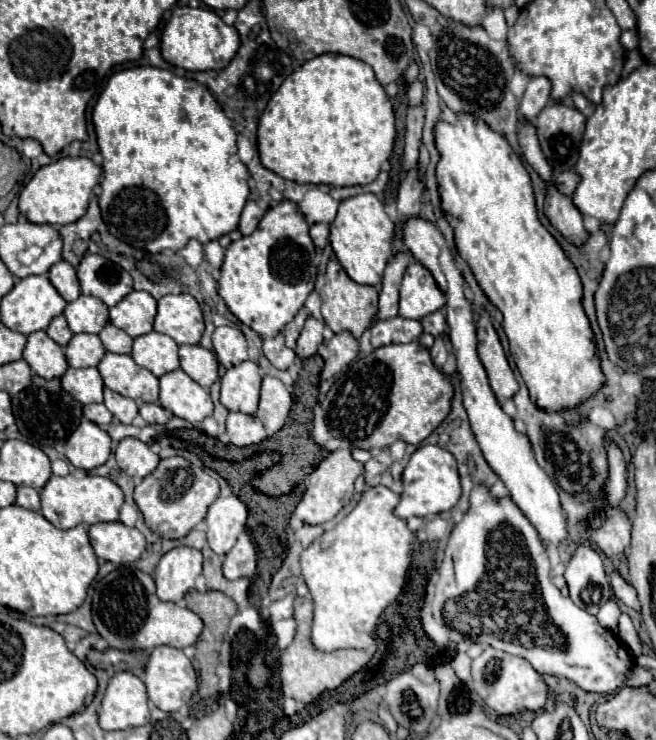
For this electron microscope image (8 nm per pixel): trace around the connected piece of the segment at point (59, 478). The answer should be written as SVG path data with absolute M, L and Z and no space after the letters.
M64 458L52 460L52 470L56 476L52 476L46 482L46 486L40 490L40 500L42 500L40 512L56 528L66 530L66 528L74 528L78 524L90 526L90 524L98 524L98 522L118 520L118 510L124 502L124 494L110 478L90 476L85 470L76 470L74 473L68 474L70 468Z

